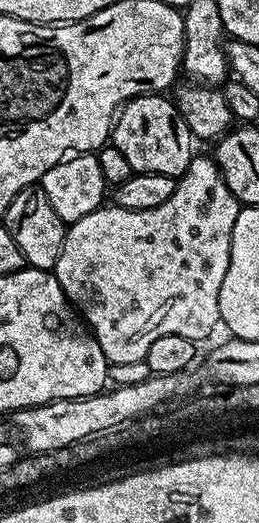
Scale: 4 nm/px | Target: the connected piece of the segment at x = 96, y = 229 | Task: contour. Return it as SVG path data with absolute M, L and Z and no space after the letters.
M196 155L193 156L183 177L177 180L174 195L170 195L170 199L166 199L166 203L162 203L159 207L150 207L150 211L130 211L123 209L121 205L108 203L90 211L90 215L82 215L82 219L73 221L67 226L62 243L62 255L58 255L54 272L62 291L68 297L68 302L84 324L92 330L92 336L96 338L98 347L102 347L109 366L125 367L143 361L146 351L150 351L150 343L154 343L161 335L182 335L186 339L200 343L203 342L203 337L208 337L215 331L216 325L218 329L221 324L218 291L222 291L222 279L226 279L226 267L230 267L230 239L234 231L234 219L238 219L241 208L239 199L232 194L230 187L226 187L226 179L221 175L215 160L211 156Z

